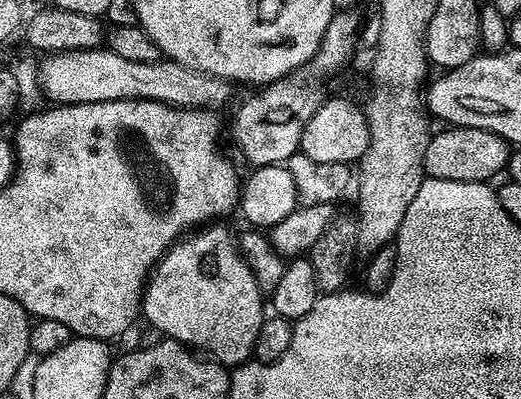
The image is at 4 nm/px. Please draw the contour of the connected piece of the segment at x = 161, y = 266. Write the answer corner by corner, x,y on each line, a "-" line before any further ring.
222,222
199,227
197,231
199,232
195,236
183,235
159,257
140,295
141,315
144,320
146,316
147,322
158,331
158,334
177,340
178,343
191,349
201,350
219,364
237,366
247,363
254,355
256,334
260,334
260,326
264,319
264,311
262,312
264,293
258,287
254,272
242,254
239,241
222,225

